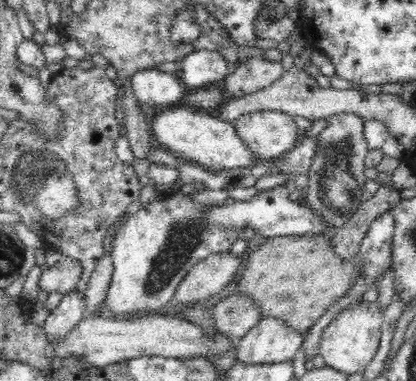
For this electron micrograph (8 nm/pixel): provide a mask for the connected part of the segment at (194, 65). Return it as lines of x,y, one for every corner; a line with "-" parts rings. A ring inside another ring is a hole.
200,51
187,56
181,63
175,63
181,71
178,73
183,84
189,91
198,87
217,85
221,83
231,72
231,61
223,54
217,51

